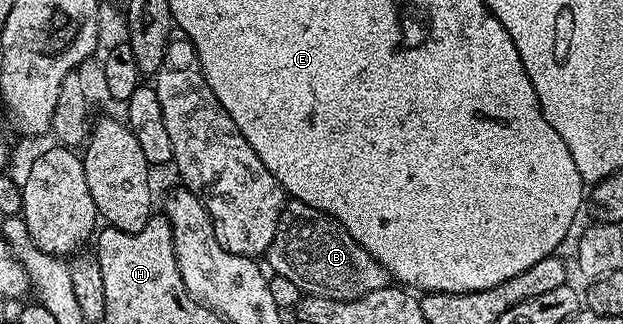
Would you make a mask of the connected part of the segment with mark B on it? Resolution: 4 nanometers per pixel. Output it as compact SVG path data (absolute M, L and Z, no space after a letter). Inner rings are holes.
M291 199L283 208L282 216L278 219L274 241L266 252L264 260L268 268L270 263L269 271L273 275L288 278L288 282L294 283L307 296L355 300L387 287L392 280L386 268L380 266L380 262L376 262L376 258L372 258L372 254L368 254L368 250L364 250L364 246L360 246L360 242L356 242L356 238L352 238L352 234L348 234L348 230L344 230L333 216L296 199Z

